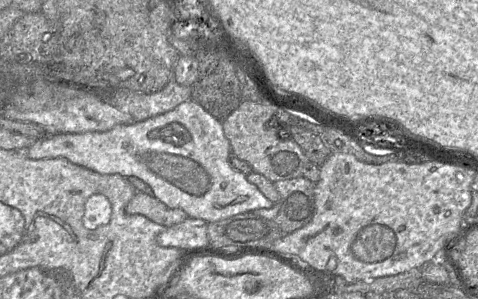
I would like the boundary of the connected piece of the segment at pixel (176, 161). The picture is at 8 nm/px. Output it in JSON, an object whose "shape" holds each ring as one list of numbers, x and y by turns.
{"shape":[[191,99,166,113,143,121,118,125,109,131,50,135,37,139,25,150,25,155,33,160,64,158,100,174,137,177,149,185,153,196,168,207,181,209,188,217,202,219,207,223,274,206,273,202,247,180,246,175,231,165,230,153,231,146,224,134,222,121,214,118]]}

